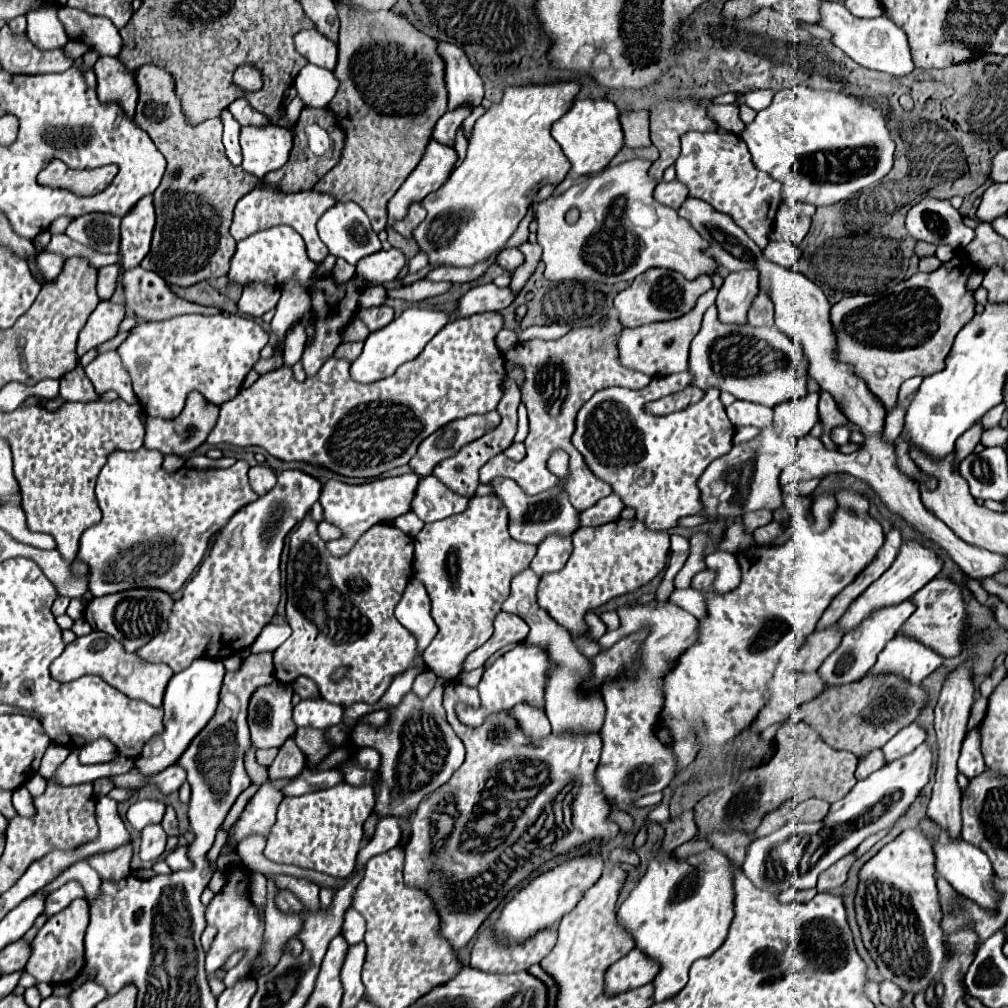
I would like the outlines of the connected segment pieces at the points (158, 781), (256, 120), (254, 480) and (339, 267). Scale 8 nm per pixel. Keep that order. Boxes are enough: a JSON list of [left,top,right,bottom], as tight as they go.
[[148,765,186,797],[228,99,272,127],[248,465,276,495],[334,259,354,281]]

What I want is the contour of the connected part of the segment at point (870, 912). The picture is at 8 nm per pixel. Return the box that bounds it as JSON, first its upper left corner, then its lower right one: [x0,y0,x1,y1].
[854,829,946,993]

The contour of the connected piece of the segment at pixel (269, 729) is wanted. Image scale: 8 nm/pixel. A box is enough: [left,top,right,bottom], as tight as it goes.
[248,681,296,749]

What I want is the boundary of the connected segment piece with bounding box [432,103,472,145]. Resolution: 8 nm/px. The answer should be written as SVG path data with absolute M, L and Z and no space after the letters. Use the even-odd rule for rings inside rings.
M468 103L456 107L454 111L446 111L446 113L438 119L432 137L438 139L440 143L452 143L452 145L454 145L454 135L456 135L456 131L458 131L458 127L462 125L462 121L464 121L470 113L472 113L472 107L470 107Z

